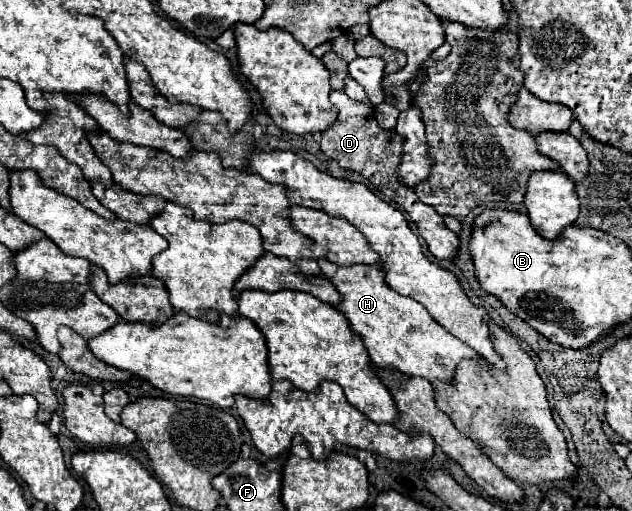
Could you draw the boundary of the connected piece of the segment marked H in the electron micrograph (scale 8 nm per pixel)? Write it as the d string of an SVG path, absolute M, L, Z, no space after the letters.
M321 259L319 267L321 273L331 279L337 291L341 293L343 299L337 309L345 313L353 331L363 337L369 357L377 367L399 371L407 377L419 375L425 379L441 379L453 383L455 369L463 359L485 361L481 355L475 353L475 349L453 337L433 317L429 317L423 305L389 289L389 285L385 285L385 273L379 265L343 267Z

